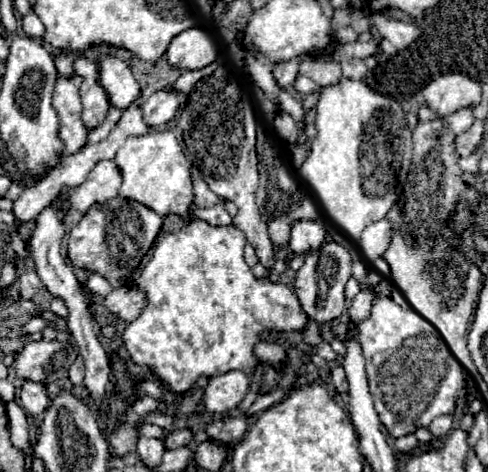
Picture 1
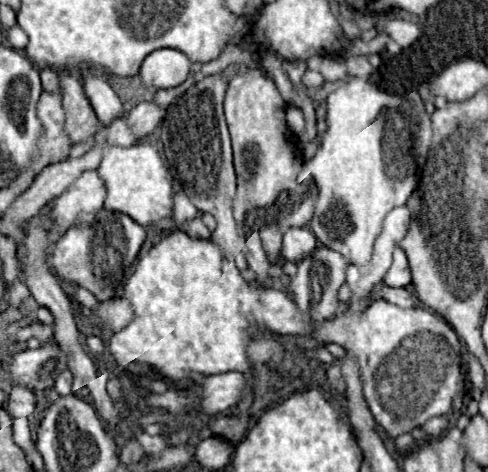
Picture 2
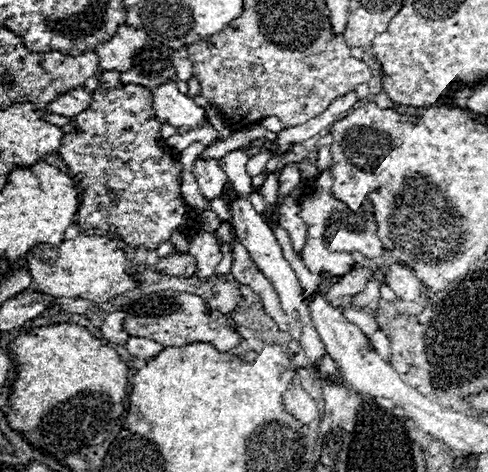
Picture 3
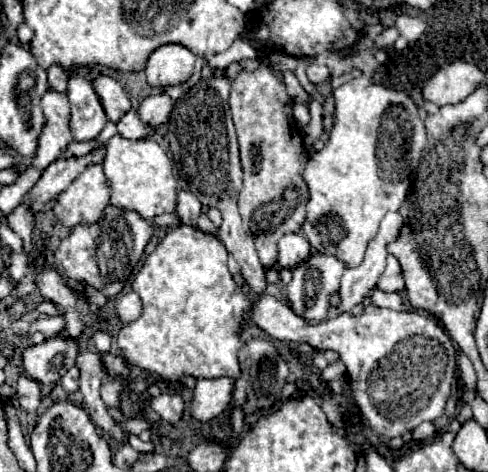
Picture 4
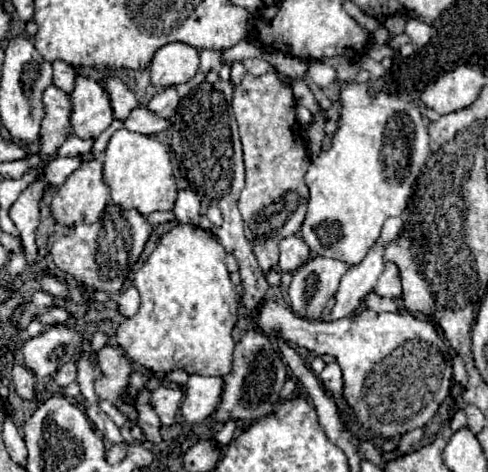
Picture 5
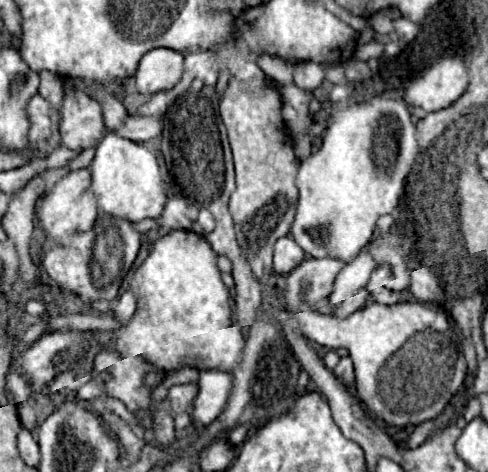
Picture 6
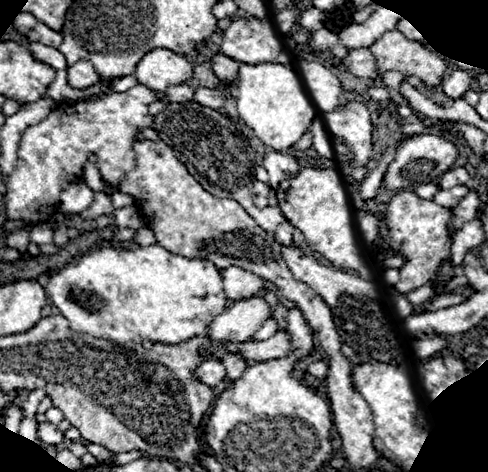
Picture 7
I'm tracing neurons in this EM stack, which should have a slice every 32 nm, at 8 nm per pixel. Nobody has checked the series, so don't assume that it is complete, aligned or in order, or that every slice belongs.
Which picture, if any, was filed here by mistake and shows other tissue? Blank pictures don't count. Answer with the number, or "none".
3

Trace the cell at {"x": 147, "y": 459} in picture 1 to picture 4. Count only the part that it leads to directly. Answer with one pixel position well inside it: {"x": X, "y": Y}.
{"x": 144, "y": 448}

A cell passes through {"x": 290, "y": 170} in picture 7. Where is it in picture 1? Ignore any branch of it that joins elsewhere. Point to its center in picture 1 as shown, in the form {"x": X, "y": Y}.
{"x": 205, "y": 198}

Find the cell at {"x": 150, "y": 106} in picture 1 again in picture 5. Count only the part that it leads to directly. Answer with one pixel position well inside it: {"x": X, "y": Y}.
{"x": 164, "y": 104}

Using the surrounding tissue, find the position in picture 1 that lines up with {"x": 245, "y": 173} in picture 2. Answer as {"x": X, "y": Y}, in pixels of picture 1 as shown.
{"x": 268, "y": 157}

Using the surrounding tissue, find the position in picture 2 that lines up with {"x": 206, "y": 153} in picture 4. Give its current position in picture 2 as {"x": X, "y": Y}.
{"x": 200, "y": 158}

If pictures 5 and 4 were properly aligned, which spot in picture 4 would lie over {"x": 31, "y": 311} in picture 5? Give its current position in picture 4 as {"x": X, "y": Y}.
{"x": 34, "y": 318}

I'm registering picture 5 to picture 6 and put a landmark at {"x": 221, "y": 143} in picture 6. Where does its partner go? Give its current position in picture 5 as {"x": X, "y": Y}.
{"x": 232, "y": 140}

